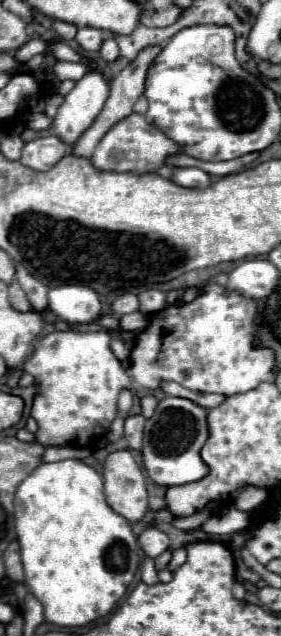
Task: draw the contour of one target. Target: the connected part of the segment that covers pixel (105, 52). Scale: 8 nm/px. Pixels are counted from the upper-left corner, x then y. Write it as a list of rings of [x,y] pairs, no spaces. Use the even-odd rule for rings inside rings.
[[[109,37],[109,39],[101,45],[99,53],[101,53],[101,59],[103,59],[103,61],[107,61],[107,63],[115,61],[115,59],[119,57],[119,47],[117,47],[117,41],[115,41],[113,37]]]

